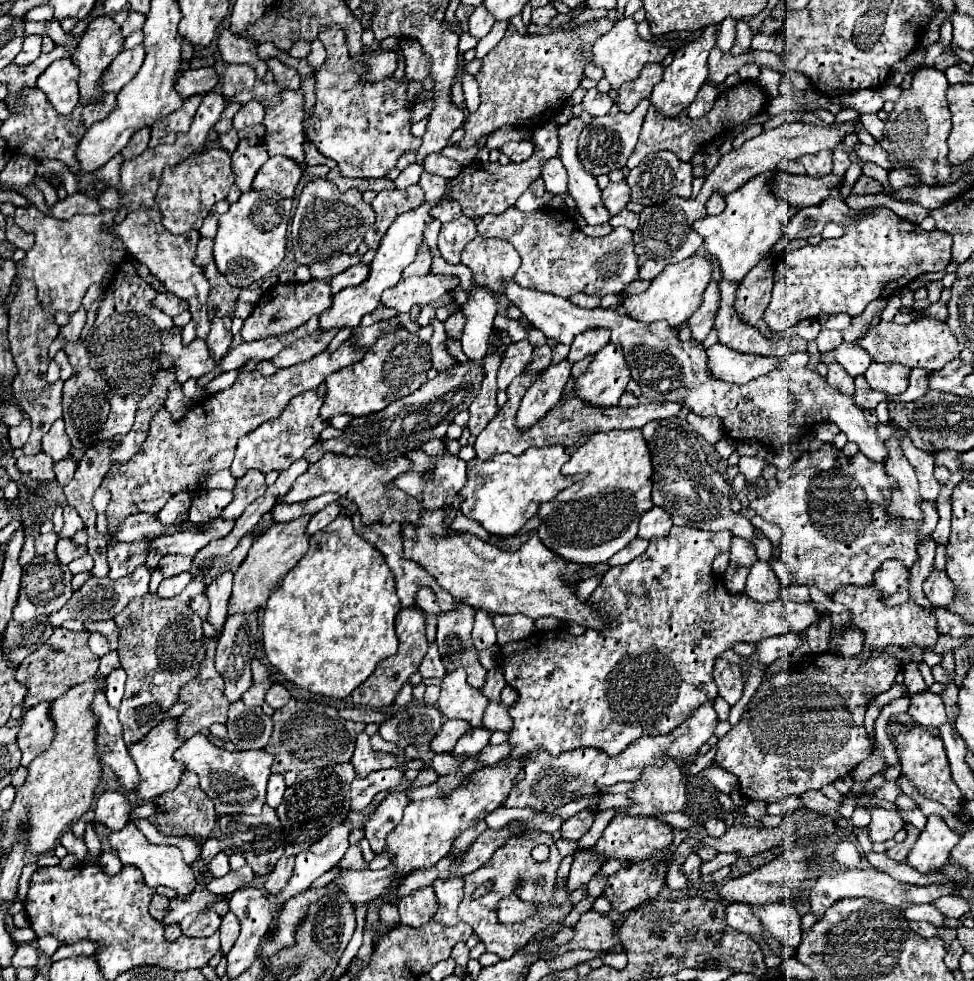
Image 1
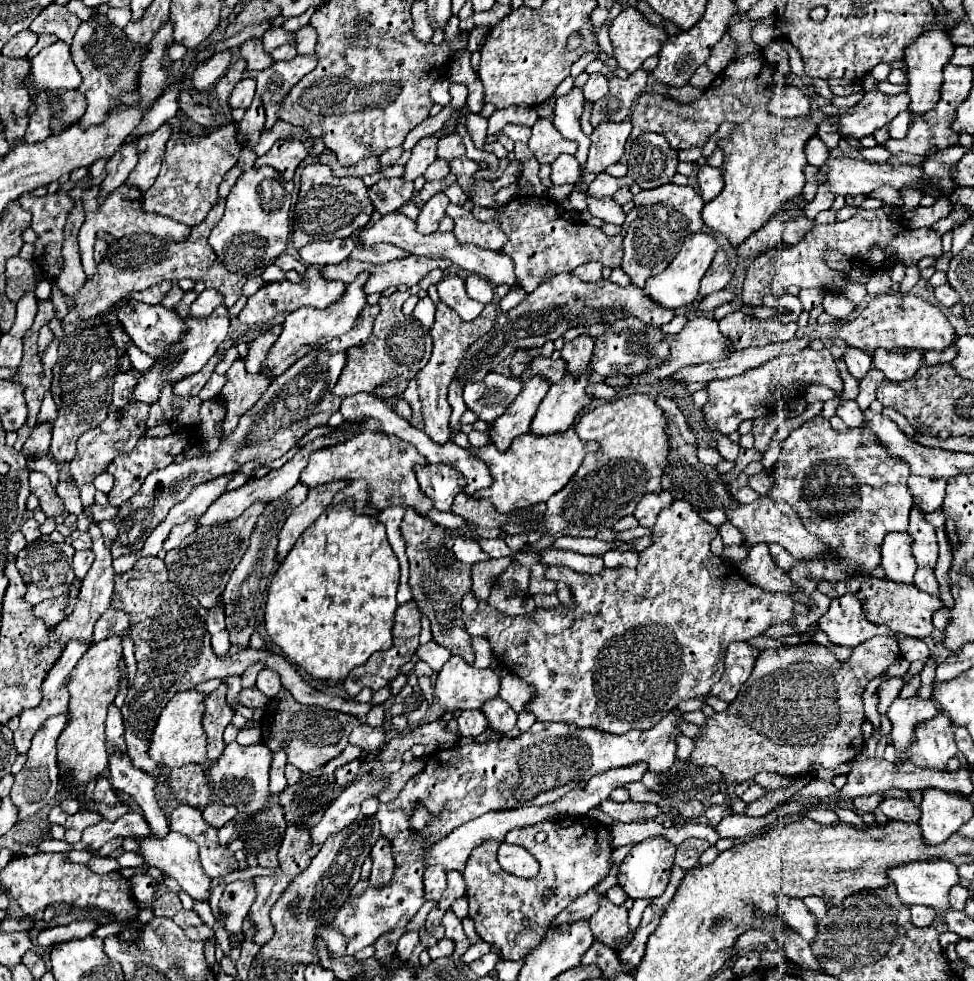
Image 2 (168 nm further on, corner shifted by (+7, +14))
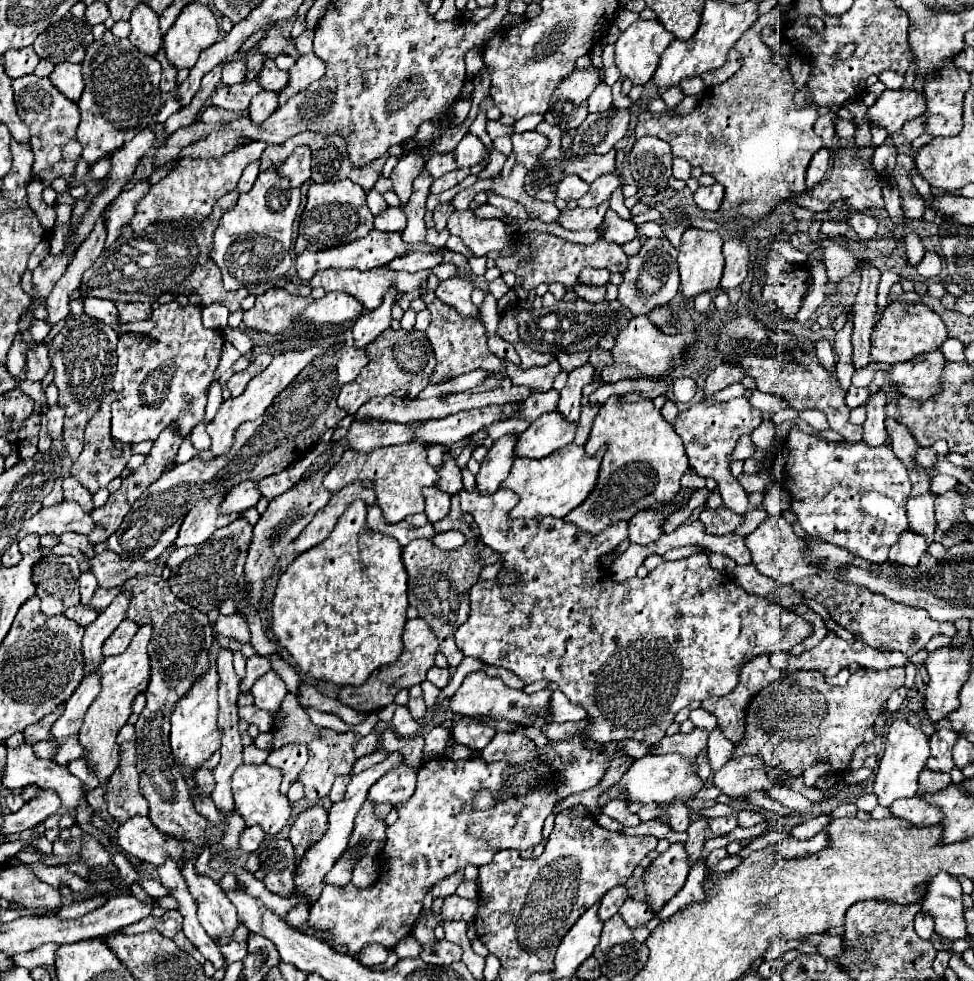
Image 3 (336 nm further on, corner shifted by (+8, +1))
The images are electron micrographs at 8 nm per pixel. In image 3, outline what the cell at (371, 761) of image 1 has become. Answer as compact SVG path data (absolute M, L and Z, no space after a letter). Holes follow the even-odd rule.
M378 731L362 737L362 739L356 741L356 745L354 745L354 755L356 755L356 757L364 757L364 755L374 753L374 751L380 747L380 745L378 745L378 739L380 739L380 733L378 733Z

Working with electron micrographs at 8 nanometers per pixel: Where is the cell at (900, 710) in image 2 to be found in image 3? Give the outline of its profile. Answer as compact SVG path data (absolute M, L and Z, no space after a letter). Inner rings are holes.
M896 719L888 725L884 755L874 777L874 793L878 795L878 803L882 807L890 807L896 799L914 797L918 793L918 775L924 769L928 755L930 755L928 737L920 727L914 727L904 719Z

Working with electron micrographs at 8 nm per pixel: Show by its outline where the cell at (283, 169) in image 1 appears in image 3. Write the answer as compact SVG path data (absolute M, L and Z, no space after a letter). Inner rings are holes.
M296 147L292 155L276 167L276 171L290 179L292 187L300 187L306 179L310 179L310 147Z

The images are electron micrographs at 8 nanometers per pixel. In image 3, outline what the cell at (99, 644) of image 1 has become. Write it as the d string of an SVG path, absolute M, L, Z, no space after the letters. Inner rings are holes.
M122 621L118 627L116 627L116 631L112 631L112 635L104 641L104 645L102 645L102 653L104 653L104 657L108 657L108 655L118 655L118 653L122 653L126 647L128 647L128 643L130 643L130 639L132 639L132 635L138 631L138 625L136 623L132 623L132 621Z

